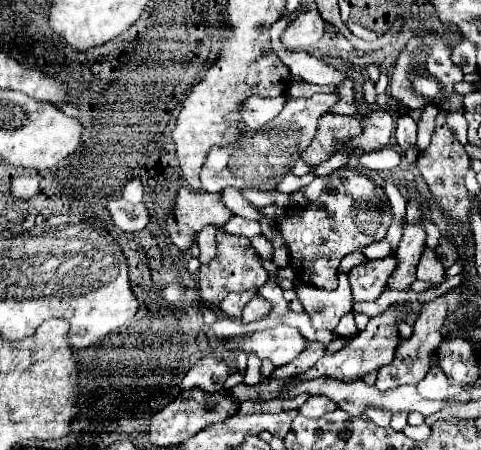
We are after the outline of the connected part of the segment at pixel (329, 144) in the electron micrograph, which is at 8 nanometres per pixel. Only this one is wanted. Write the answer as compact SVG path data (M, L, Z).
M325 114L311 146L301 154L301 158L305 160L305 164L311 166L311 170L315 170L323 160L335 154L335 144L353 138L355 134L361 134L361 122L357 118L341 114Z

